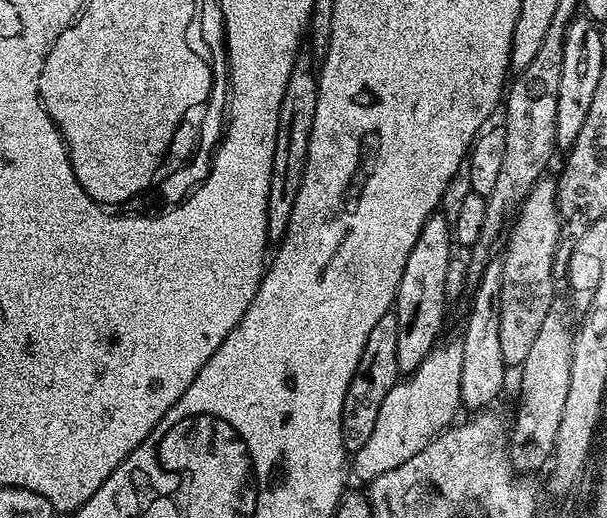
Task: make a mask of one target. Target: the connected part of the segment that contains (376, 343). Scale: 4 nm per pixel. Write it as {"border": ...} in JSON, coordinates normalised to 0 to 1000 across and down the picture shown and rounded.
{"border":[[[644,602],[626,610],[626,620],[613,631],[606,656],[600,656],[600,680],[593,680],[593,703],[586,703],[586,718],[580,726],[580,741],[573,741],[563,790],[563,847],[572,871],[600,865],[600,855],[619,819],[626,780],[633,780],[633,764],[639,764],[639,757],[646,757],[646,749],[659,734],[659,716],[652,703],[654,639],[656,608]]]}

